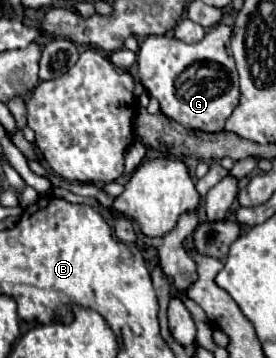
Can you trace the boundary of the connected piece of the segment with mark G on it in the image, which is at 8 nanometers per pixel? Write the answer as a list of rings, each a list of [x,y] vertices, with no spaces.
[[[215,25],[199,43],[187,45],[171,35],[147,37],[137,53],[137,79],[155,97],[161,111],[183,127],[219,133],[239,103],[239,77],[233,57],[227,53],[231,27]]]

